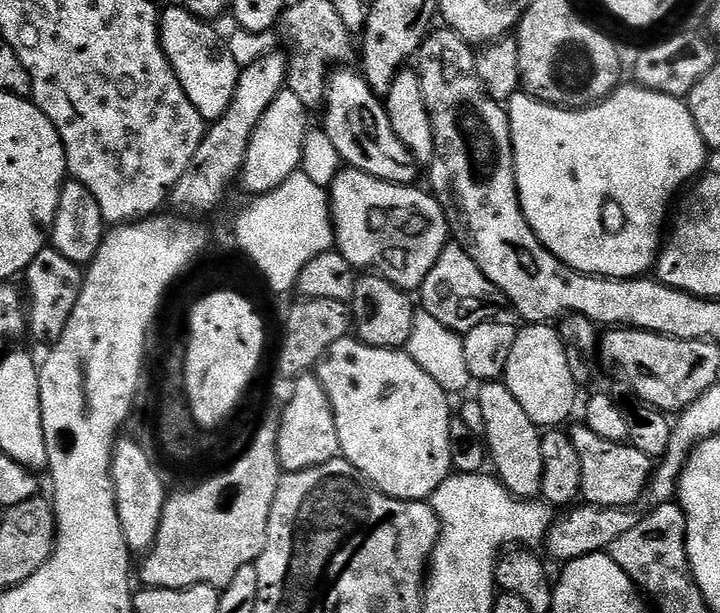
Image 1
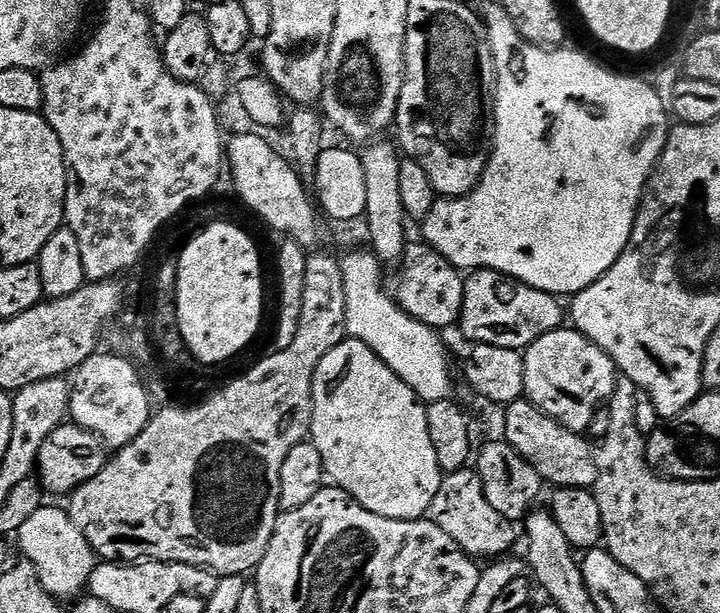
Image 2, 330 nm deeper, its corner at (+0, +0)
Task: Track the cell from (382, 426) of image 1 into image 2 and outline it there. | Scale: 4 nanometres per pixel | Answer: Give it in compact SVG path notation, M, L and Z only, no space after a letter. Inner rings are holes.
M345 338L338 346L334 346L334 350L324 355L322 362L318 362L318 370L314 374L314 386L312 387L310 443L316 447L318 454L322 454L327 479L335 487L354 497L363 508L382 518L422 520L431 513L434 494L438 494L440 484L446 475L438 466L438 454L434 454L434 442L430 442L430 426L426 422L427 413L427 407L424 401L418 398L418 394L414 394L414 390L410 390L410 386L406 386L406 382L402 382L402 378L398 378L398 374L394 374L394 370L390 370L390 366L386 366L386 362L382 362L382 358L378 358L378 354L374 354L370 346L366 346L366 342Z

